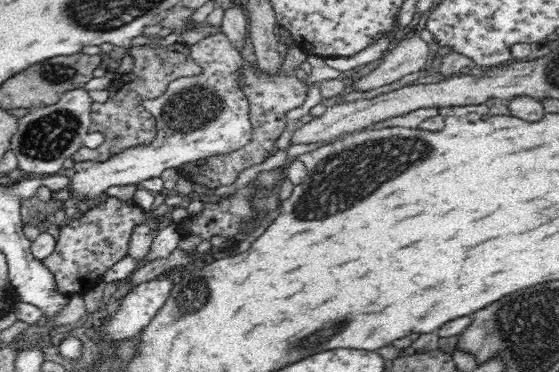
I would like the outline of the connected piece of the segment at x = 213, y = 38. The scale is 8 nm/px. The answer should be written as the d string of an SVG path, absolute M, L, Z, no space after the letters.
M223 32L208 35L198 41L195 45L189 46L190 55L202 67L199 75L191 77L180 77L169 83L165 93L161 97L152 100L143 100L143 107L156 117L157 137L149 145L141 147L129 147L123 152L113 155L107 161L81 161L75 162L72 168L64 170L65 176L70 179L68 189L77 195L77 200L86 200L95 203L95 199L101 193L108 192L114 185L139 184L141 181L160 177L160 175L170 167L181 168L184 165L195 163L195 161L215 157L215 155L225 155L233 153L237 149L242 149L251 141L253 128L250 122L250 107L244 91L240 88L240 69L247 64L239 49L235 48L229 38Z

